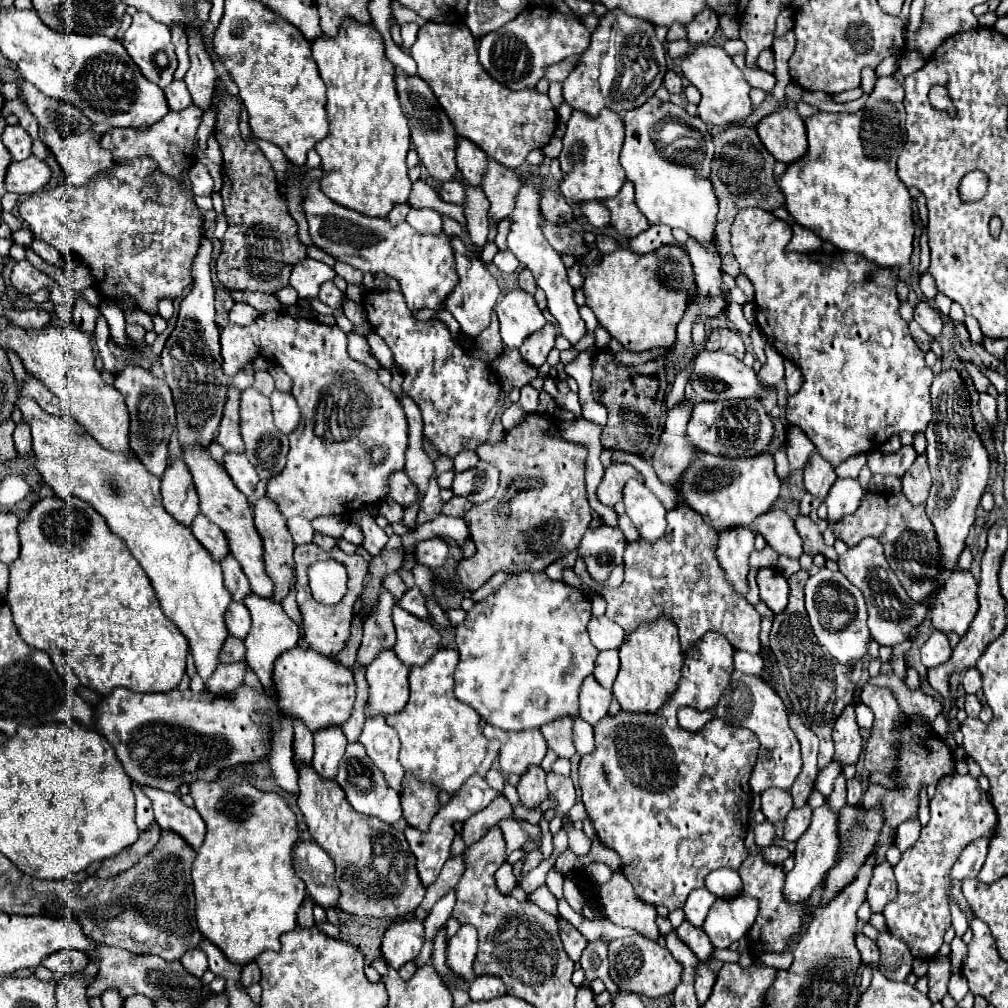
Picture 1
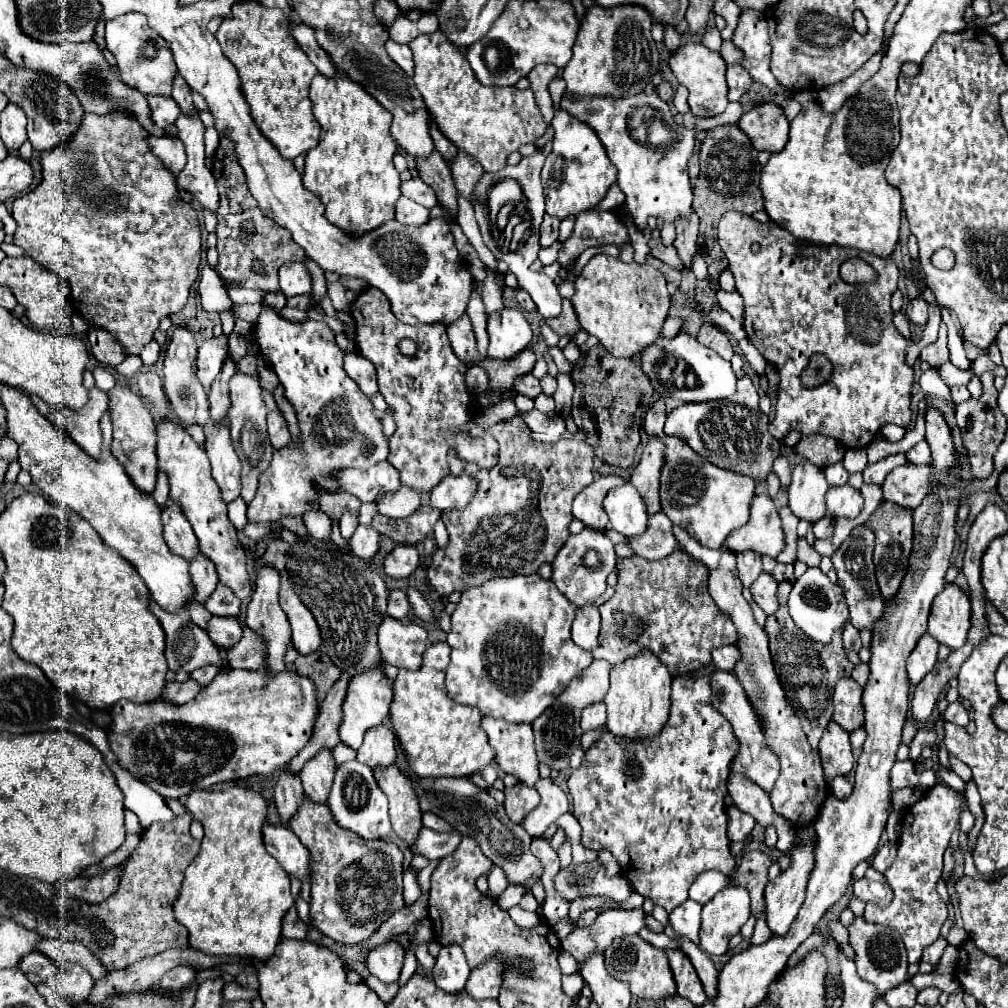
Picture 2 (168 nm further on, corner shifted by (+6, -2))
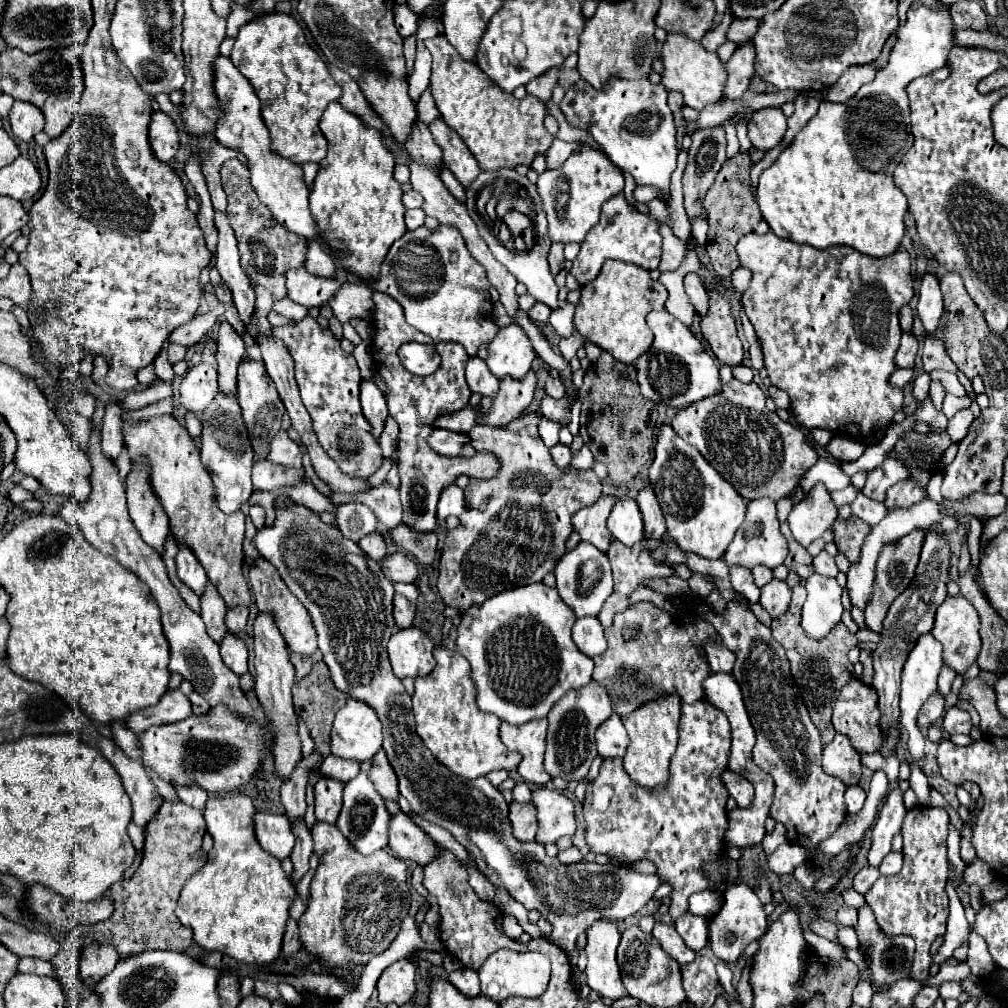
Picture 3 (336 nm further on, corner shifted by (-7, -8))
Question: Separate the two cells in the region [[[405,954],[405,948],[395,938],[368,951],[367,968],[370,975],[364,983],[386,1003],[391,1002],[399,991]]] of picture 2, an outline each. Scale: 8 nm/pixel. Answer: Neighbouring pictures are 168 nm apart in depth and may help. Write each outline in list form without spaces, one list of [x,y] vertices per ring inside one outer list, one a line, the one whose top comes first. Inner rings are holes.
[[[394,938],[368,951],[367,968],[380,982],[399,981],[403,969],[405,948]]]
[[[369,975],[369,977],[364,980],[364,983],[371,987],[371,989],[373,989],[373,991],[379,995],[379,998],[384,1000],[386,1003],[391,1002],[392,998],[397,994],[400,987],[399,981],[386,984],[385,982],[380,982],[379,978],[376,978],[373,975]]]

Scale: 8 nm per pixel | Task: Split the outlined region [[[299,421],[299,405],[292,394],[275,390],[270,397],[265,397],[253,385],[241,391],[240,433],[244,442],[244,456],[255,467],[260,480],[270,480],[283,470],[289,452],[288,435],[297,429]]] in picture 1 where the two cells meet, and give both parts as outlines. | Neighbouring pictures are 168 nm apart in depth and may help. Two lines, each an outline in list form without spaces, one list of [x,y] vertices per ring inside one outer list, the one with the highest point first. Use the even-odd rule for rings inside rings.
[[[253,385],[241,391],[240,433],[244,442],[244,456],[255,467],[260,480],[270,480],[283,470],[289,452],[288,435],[275,427],[270,397],[265,397]]]
[[[275,390],[270,395],[274,424],[285,435],[291,435],[297,429],[301,414],[295,397],[290,393]]]

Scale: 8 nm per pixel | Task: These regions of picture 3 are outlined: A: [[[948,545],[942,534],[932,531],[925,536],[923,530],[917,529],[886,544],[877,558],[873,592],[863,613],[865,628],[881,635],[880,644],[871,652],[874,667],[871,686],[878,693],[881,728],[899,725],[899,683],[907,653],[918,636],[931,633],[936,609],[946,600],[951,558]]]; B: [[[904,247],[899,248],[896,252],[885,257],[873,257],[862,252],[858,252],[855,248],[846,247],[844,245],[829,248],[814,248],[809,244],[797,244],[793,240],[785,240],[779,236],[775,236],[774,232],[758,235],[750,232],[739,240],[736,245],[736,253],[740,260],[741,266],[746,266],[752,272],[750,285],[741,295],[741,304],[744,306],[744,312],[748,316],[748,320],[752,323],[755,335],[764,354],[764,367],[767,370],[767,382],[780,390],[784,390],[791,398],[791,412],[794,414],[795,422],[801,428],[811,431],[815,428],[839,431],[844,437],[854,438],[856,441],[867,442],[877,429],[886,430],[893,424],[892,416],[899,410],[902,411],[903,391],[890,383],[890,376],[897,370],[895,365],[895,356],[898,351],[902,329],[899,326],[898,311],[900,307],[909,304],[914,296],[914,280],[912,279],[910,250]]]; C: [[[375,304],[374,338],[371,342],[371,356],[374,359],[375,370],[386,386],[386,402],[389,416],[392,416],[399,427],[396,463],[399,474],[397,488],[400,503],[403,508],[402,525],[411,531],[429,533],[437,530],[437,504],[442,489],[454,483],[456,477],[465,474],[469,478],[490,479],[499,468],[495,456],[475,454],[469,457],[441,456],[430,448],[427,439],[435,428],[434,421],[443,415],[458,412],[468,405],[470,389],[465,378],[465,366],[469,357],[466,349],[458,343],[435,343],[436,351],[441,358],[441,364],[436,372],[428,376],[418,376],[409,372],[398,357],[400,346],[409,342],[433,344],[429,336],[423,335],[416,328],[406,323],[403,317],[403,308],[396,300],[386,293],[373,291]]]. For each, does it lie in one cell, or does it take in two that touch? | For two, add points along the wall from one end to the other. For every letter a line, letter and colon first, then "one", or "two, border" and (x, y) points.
A: two, border (925, 536), (913, 578), (905, 590), (893, 600), (887, 609), (880, 631), (881, 634)
B: one
C: one

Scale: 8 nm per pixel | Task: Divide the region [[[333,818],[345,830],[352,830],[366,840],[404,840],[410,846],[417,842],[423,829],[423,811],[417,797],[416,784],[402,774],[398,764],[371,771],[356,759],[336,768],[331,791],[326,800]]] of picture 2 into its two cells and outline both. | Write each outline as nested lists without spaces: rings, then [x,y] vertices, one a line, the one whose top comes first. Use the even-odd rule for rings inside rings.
[[[356,759],[342,763],[336,768],[326,803],[333,813],[334,820],[341,828],[352,830],[366,840],[395,840],[394,830],[390,822],[388,798],[385,797],[381,787],[377,785],[374,771]]]
[[[398,764],[374,771],[377,785],[388,798],[391,826],[397,840],[404,840],[410,846],[417,842],[423,829],[423,811],[417,797],[416,784],[412,778],[402,774]]]

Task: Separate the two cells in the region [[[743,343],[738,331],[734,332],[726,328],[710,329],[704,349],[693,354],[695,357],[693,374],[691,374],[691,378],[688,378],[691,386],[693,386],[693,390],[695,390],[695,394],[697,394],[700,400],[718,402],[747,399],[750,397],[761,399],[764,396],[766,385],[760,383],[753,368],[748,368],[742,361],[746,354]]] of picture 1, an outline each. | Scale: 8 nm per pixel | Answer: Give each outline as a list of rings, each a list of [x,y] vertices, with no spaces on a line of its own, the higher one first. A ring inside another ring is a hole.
[[[726,328],[710,329],[704,349],[710,351],[725,351],[728,354],[742,360],[746,354],[745,345],[743,344],[738,331],[728,330]]]
[[[699,350],[696,354],[693,363],[693,374],[690,380],[695,394],[702,401],[718,402],[718,401],[733,401],[735,399],[747,399],[750,397],[758,397],[761,399],[766,392],[766,385],[760,383],[757,373],[753,368],[748,368],[742,360],[728,354],[725,351],[710,351]]]

